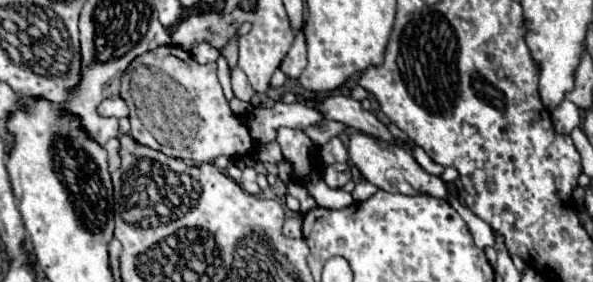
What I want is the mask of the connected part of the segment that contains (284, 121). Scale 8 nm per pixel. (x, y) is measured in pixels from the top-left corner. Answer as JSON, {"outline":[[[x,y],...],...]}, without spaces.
{"outline":[[[276,102],[270,108],[254,108],[248,118],[248,130],[250,136],[254,138],[256,144],[268,144],[272,140],[276,140],[276,134],[280,128],[300,128],[304,130],[310,124],[318,124],[322,120],[322,116],[312,110],[306,108],[304,104],[284,104],[284,102]]]}

